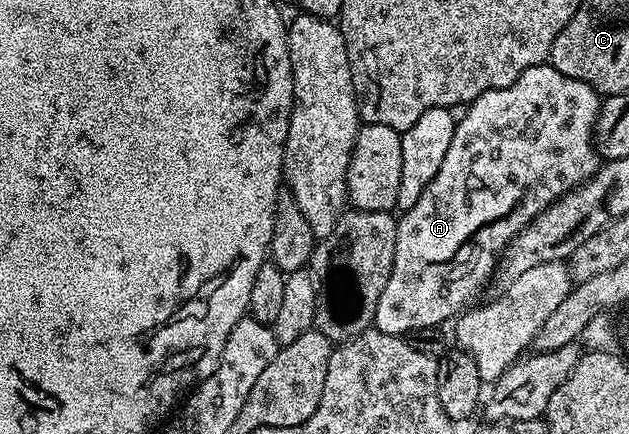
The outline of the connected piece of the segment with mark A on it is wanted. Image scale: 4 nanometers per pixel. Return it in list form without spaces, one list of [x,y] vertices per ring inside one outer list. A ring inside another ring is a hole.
[[[551,64],[526,68],[526,72],[522,72],[522,76],[518,76],[518,80],[514,80],[514,84],[510,84],[501,90],[488,90],[482,96],[473,100],[470,113],[463,118],[461,123],[456,124],[454,140],[450,140],[450,148],[446,151],[446,157],[438,168],[438,176],[434,176],[434,180],[430,180],[430,184],[426,184],[426,192],[422,192],[422,196],[418,196],[418,204],[414,204],[409,210],[403,211],[399,215],[396,224],[396,239],[394,240],[394,264],[390,272],[390,280],[386,280],[386,288],[382,288],[382,296],[378,300],[375,329],[387,334],[406,336],[414,328],[443,327],[444,322],[449,321],[451,323],[453,319],[468,310],[477,301],[475,298],[479,296],[484,281],[491,274],[493,277],[504,249],[512,243],[512,239],[523,232],[547,206],[557,202],[569,190],[574,190],[577,186],[587,182],[596,173],[598,155],[594,141],[594,131],[596,119],[600,116],[601,105],[601,95],[593,86],[558,72]]]

